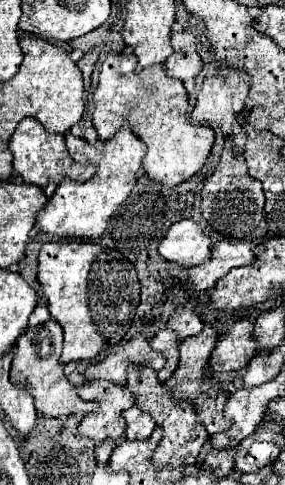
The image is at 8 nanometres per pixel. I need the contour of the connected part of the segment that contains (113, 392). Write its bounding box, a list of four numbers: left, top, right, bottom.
[78,380,132,444]

